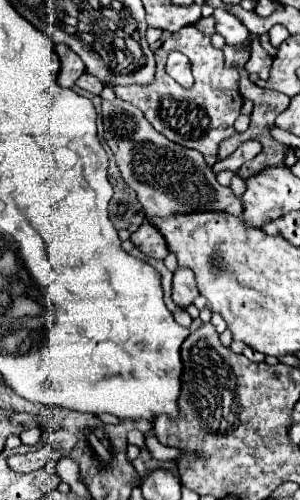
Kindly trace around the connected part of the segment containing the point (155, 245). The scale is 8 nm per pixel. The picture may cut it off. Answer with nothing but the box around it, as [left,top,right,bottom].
[130,221,168,259]

